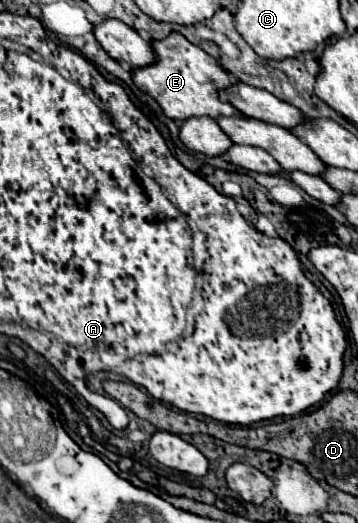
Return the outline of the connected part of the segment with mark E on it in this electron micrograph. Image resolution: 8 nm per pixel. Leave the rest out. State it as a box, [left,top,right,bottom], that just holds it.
[133,33,245,121]

